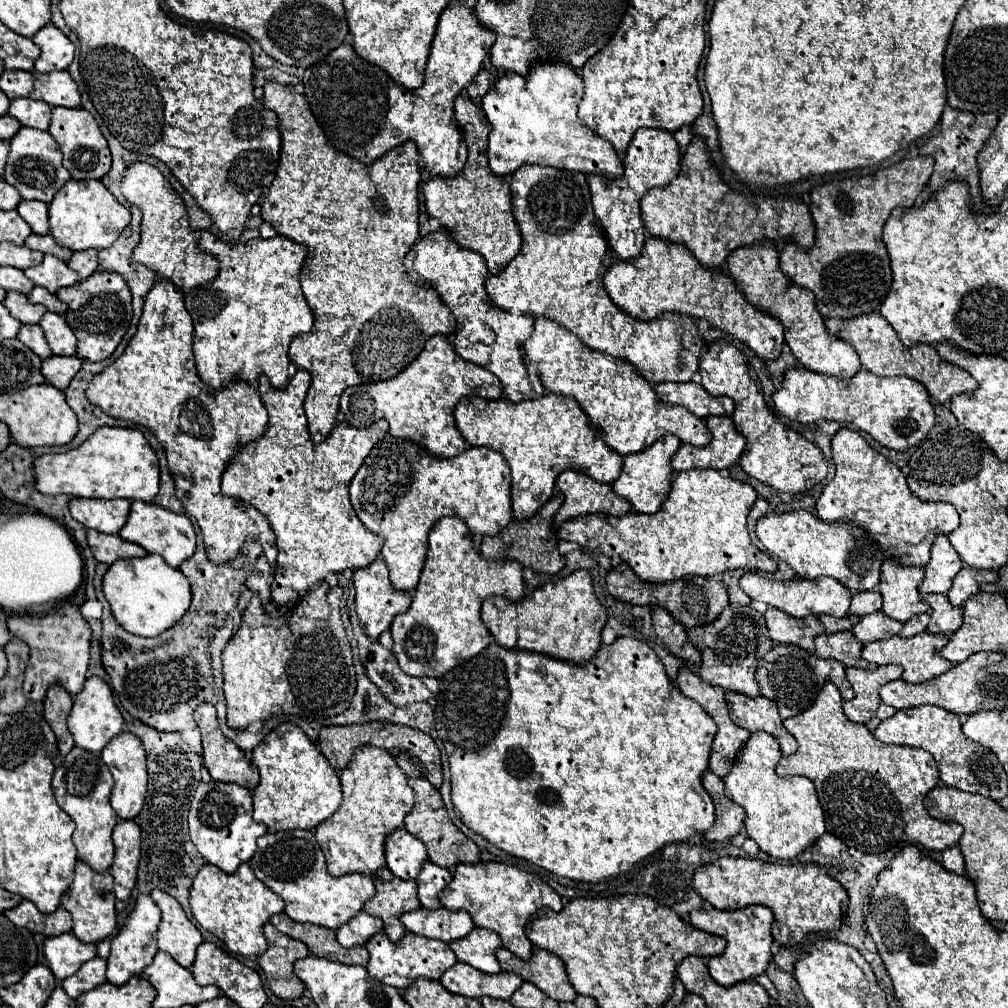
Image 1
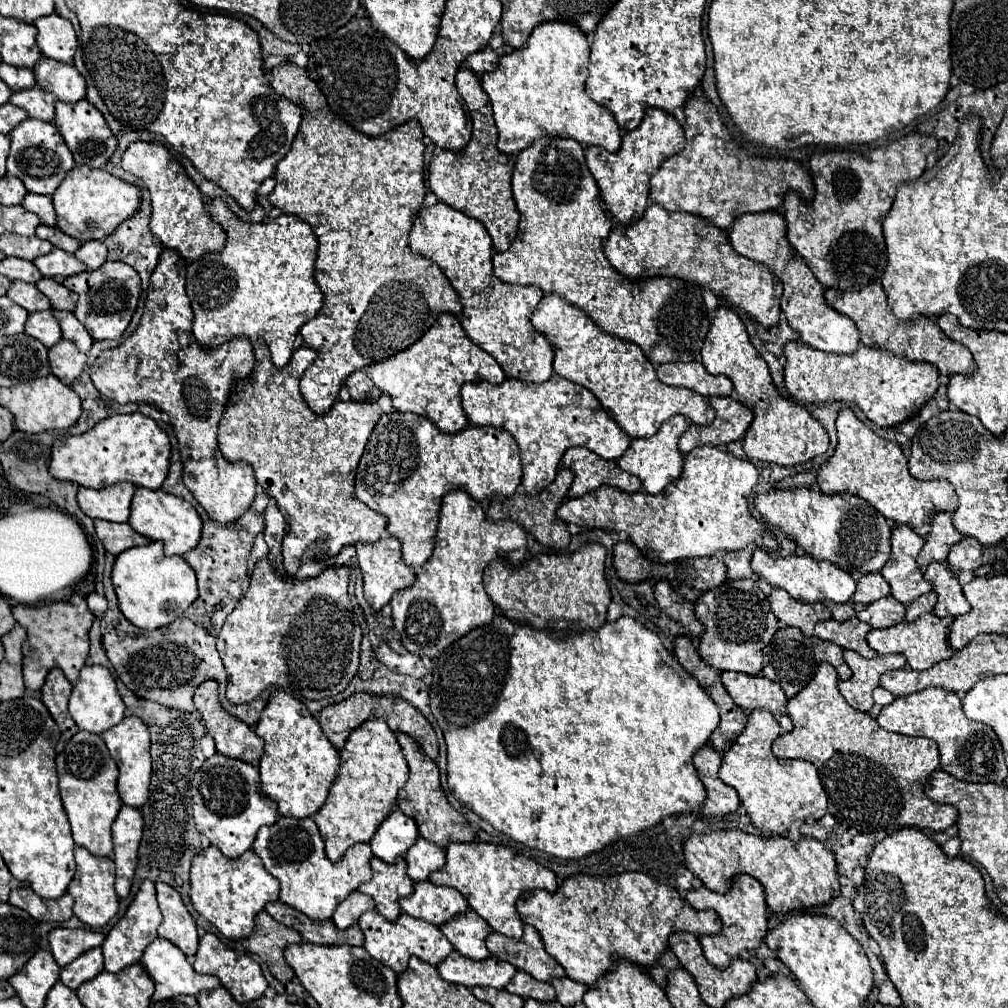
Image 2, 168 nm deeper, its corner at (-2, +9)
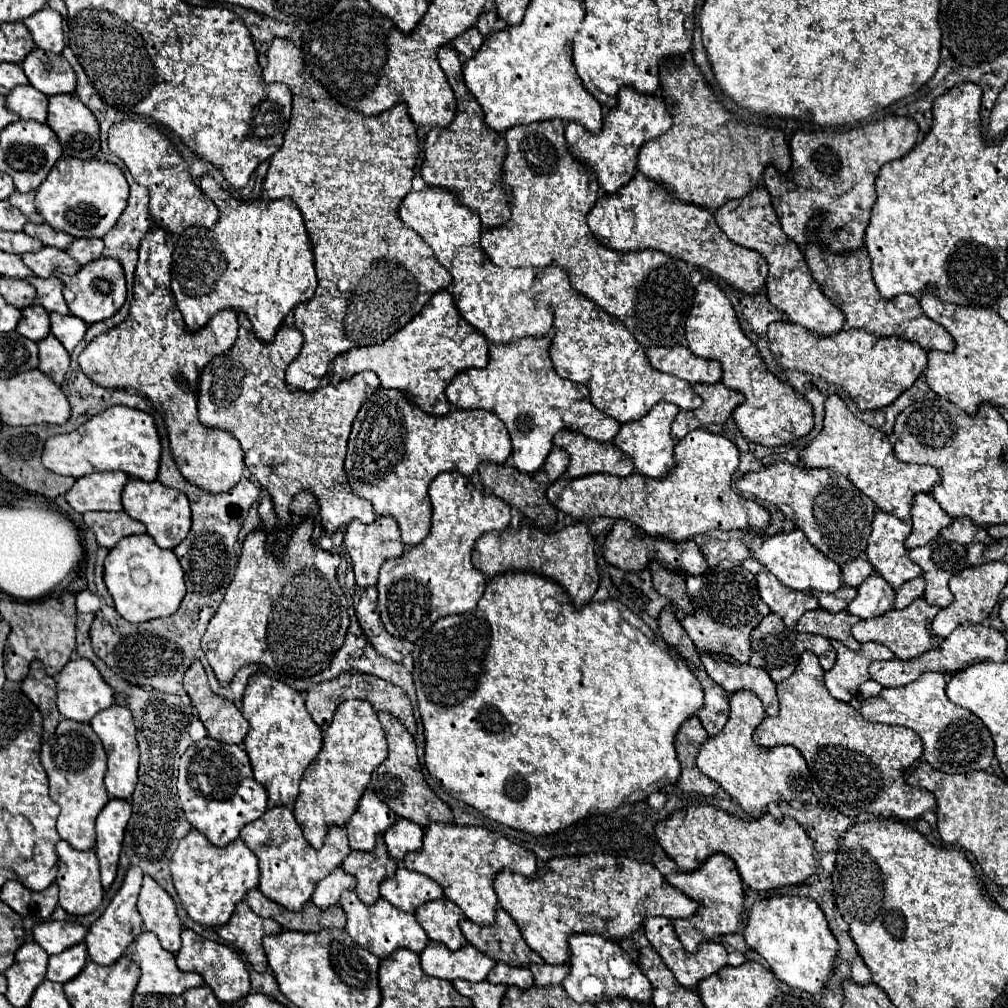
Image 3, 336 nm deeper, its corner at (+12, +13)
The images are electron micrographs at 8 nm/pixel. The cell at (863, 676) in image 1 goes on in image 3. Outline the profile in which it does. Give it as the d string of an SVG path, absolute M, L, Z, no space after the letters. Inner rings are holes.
M832 641L832 647L836 649L838 659L834 669L826 671L824 683L830 695L844 703L850 703L856 697L860 683L870 679L868 667L872 661L890 661L894 657L886 645L874 641L862 643L858 651L850 651L840 641Z

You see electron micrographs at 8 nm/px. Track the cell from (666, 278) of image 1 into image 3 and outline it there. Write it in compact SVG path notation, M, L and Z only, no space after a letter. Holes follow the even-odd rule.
M640 171L616 195L608 195L604 201L600 199L588 213L586 221L596 241L612 251L658 249L670 257L682 259L706 269L712 275L718 275L732 289L750 297L758 295L766 285L768 265L760 253L744 249L736 243L732 245L710 211L672 199L662 187L658 187L658 183L652 183Z

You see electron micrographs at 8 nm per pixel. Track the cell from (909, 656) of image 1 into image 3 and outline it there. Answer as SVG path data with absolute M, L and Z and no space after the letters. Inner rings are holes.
M924 597L912 601L906 609L892 609L888 613L884 613L882 617L874 617L874 619L868 619L868 621L858 621L856 625L852 625L852 635L856 637L858 643L866 643L866 641L876 641L876 643L882 643L886 645L888 649L894 651L894 655L898 659L914 659L918 655L922 655L924 651L930 651L934 649L934 643L932 643L932 633L930 633L930 623L932 619L936 617L940 609L938 607L932 607L924 601Z

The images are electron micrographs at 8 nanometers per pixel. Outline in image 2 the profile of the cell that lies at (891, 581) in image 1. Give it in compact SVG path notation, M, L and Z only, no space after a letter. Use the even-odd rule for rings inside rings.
M910 527L892 529L892 553L880 573L890 583L890 595L904 605L910 605L916 597L932 591L932 583L924 579L916 563L916 555L922 547L924 539Z

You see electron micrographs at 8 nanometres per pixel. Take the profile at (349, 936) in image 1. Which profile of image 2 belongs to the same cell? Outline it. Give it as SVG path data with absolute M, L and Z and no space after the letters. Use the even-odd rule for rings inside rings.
M352 891L348 895L348 899L344 899L340 903L340 907L334 911L332 915L332 921L336 923L338 929L346 929L350 925L354 925L358 921L358 917L364 913L364 911L370 911L374 909L374 899L370 899L368 895L360 893L360 891Z

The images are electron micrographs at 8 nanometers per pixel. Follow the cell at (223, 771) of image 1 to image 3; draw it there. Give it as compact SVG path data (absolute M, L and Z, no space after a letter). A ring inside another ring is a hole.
M192 663L192 667L184 673L184 691L190 695L192 707L212 739L230 745L242 745L250 729L248 721L234 703L210 691L204 667L200 663Z

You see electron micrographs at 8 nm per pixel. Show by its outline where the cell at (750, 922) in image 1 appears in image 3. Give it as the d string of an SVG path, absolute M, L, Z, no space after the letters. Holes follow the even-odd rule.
M716 853L708 861L704 861L704 865L698 871L694 871L694 873L678 871L672 875L666 875L666 881L698 903L696 915L692 915L690 919L674 921L676 935L690 953L698 951L698 945L712 941L714 937L736 933L746 909L744 909L744 885L742 885L740 873L736 871L736 865L730 857Z

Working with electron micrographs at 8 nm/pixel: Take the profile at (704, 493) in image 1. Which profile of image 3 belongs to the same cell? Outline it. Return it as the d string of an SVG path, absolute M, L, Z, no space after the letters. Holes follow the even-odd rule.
M706 429L690 431L682 441L678 441L674 448L675 466L670 475L664 479L644 479L642 475L628 475L624 479L612 475L588 475L582 479L568 479L566 475L548 487L546 497L548 501L562 513L578 519L588 521L594 517L612 517L612 519L626 519L634 523L638 529L646 531L652 537L662 537L668 541L690 541L696 535L704 535L708 531L734 531L743 529L764 530L769 525L769 512L755 501L744 498L732 491L732 475L740 465L740 451L738 447L722 435L708 433Z

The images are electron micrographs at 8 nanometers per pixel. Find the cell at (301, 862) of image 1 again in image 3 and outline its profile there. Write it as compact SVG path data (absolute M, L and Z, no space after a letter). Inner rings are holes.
M288 807L268 809L260 819L242 827L240 839L258 857L260 891L288 911L302 911L302 907L312 899L312 891L316 889L318 881L340 867L344 857L348 857L352 851L348 845L348 835L340 827L330 827L322 849L312 849L302 835L302 827Z

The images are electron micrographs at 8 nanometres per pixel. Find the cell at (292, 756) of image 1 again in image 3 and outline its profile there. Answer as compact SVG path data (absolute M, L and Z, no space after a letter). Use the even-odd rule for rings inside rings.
M264 673L250 677L242 699L242 715L250 723L244 749L250 757L254 779L266 789L272 807L292 807L296 803L304 771L322 749L322 729L308 715L304 699L298 691L270 679Z

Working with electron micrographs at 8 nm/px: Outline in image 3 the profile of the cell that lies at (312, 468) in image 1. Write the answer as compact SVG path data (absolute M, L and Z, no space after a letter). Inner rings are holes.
M240 313L238 323L238 339L232 349L214 357L200 375L200 423L222 429L238 439L246 469L272 497L278 527L290 525L290 503L300 491L310 491L318 499L322 527L328 535L334 535L352 519L372 523L376 519L372 503L352 495L346 485L344 455L356 413L380 387L378 377L372 371L362 371L352 379L320 387L312 393L288 387L284 373L302 349L300 331L282 325L272 343L260 343L252 335L246 315Z

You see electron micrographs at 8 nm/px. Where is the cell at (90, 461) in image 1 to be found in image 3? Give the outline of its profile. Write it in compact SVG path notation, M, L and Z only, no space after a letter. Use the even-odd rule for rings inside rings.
M116 405L94 415L72 433L48 437L42 451L42 465L46 469L74 479L102 471L122 471L134 479L154 481L158 475L158 463L160 439L152 415L124 405Z

